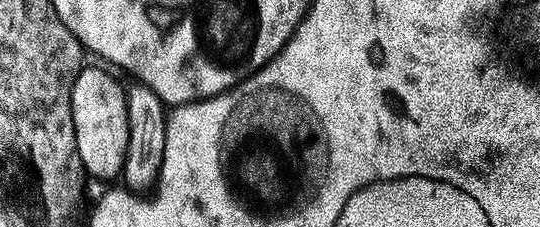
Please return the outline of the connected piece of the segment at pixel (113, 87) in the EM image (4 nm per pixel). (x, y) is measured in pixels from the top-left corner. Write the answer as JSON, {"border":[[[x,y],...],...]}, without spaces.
{"border":[[[84,68],[73,87],[71,106],[77,127],[77,151],[81,151],[81,163],[88,174],[94,169],[115,169],[122,174],[129,147],[127,94],[118,79],[103,69]]]}

